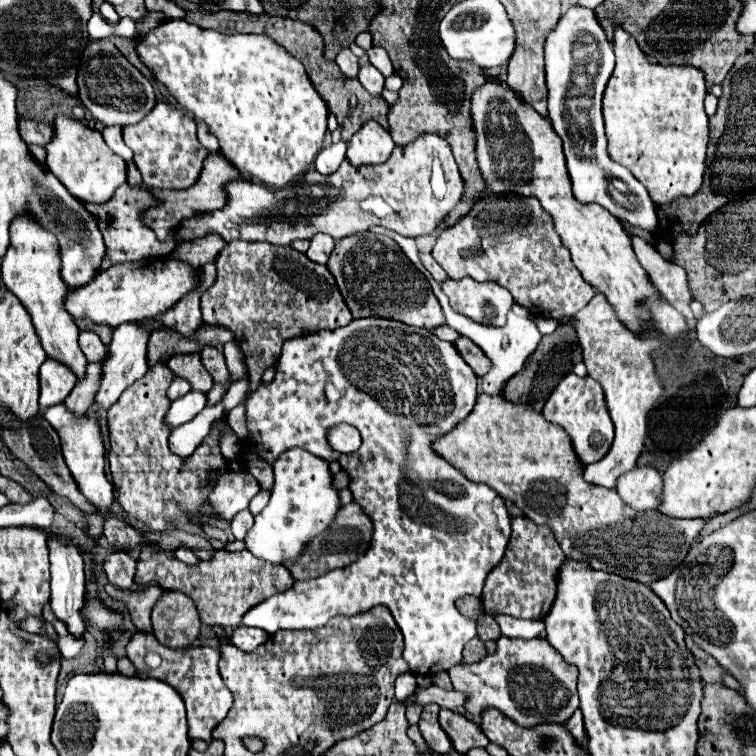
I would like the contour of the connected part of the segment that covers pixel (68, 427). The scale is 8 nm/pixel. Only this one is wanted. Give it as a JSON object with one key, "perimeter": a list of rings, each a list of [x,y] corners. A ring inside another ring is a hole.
{"perimeter":[[[55,404],[51,408],[45,410],[43,414],[49,424],[59,432],[61,436],[61,444],[63,446],[73,446],[75,440],[79,440],[79,454],[63,454],[65,456],[65,462],[69,466],[69,472],[73,476],[73,480],[77,482],[79,486],[79,492],[83,492],[83,496],[87,500],[91,500],[91,504],[95,504],[95,512],[91,514],[85,514],[85,520],[87,520],[87,528],[85,528],[85,536],[89,540],[99,540],[103,538],[103,522],[107,518],[107,512],[111,510],[111,504],[115,502],[115,496],[113,496],[113,484],[107,480],[105,476],[105,470],[103,470],[103,454],[105,454],[105,444],[103,444],[103,436],[99,432],[99,426],[97,426],[97,418],[95,416],[75,416],[73,412],[69,412],[63,404]]]}

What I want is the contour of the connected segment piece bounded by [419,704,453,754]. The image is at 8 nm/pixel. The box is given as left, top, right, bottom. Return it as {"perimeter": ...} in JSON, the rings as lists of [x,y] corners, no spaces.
{"perimeter":[[[427,704],[423,714],[421,714],[421,722],[419,722],[419,730],[423,734],[423,738],[427,740],[427,744],[439,752],[439,754],[449,754],[453,750],[453,744],[449,740],[449,736],[443,732],[443,728],[439,726],[438,713],[439,704]]]}

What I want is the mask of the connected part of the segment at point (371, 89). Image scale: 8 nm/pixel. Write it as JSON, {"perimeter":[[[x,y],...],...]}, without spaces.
{"perimeter":[[[363,64],[363,66],[361,66],[357,80],[359,80],[359,82],[363,84],[363,88],[365,88],[369,94],[373,94],[373,96],[379,96],[379,94],[383,92],[383,82],[385,82],[385,78],[383,78],[383,74],[381,74],[375,66],[371,66],[371,64]]]}

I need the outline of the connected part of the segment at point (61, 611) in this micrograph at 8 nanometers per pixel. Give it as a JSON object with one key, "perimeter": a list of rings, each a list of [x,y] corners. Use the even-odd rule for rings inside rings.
{"perimeter":[[[51,532],[51,608],[59,620],[67,624],[67,630],[75,636],[81,636],[85,632],[85,624],[79,616],[79,610],[83,606],[85,598],[85,562],[79,550],[69,542],[69,538]]]}

